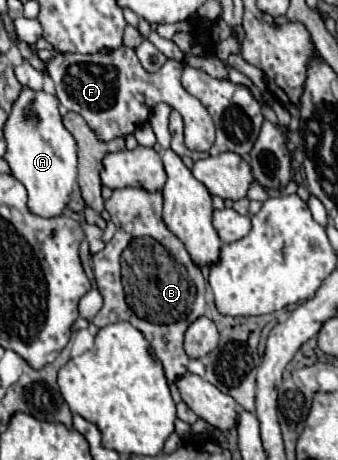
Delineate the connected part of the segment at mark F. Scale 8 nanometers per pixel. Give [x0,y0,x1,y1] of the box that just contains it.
[45,47,215,151]

